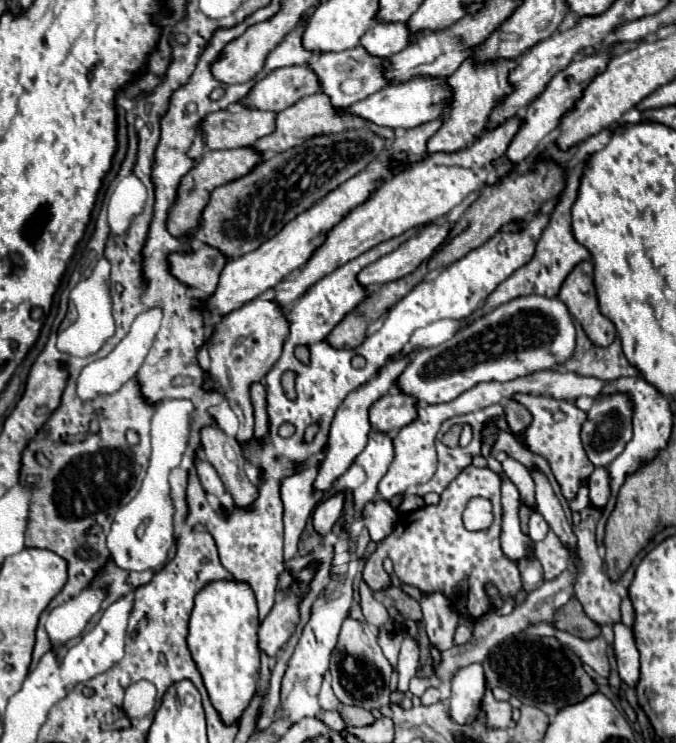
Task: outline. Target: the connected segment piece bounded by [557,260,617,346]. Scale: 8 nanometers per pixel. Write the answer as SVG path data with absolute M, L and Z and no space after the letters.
M579 262L565 278L557 298L567 304L569 312L583 326L585 334L595 346L609 346L617 330L609 318L605 318L597 306L597 294L593 286L593 262Z

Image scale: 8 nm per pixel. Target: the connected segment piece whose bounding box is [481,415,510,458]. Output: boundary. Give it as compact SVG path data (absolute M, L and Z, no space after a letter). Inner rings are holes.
M504 415L494 417L483 430L481 454L485 458L490 455L490 445L493 445L493 441L495 441L499 430L510 432Z

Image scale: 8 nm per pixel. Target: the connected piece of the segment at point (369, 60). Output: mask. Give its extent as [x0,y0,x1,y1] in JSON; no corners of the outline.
[309,46,389,106]

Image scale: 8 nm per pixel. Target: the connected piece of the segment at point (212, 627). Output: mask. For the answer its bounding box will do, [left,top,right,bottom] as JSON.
[187,582,259,726]

